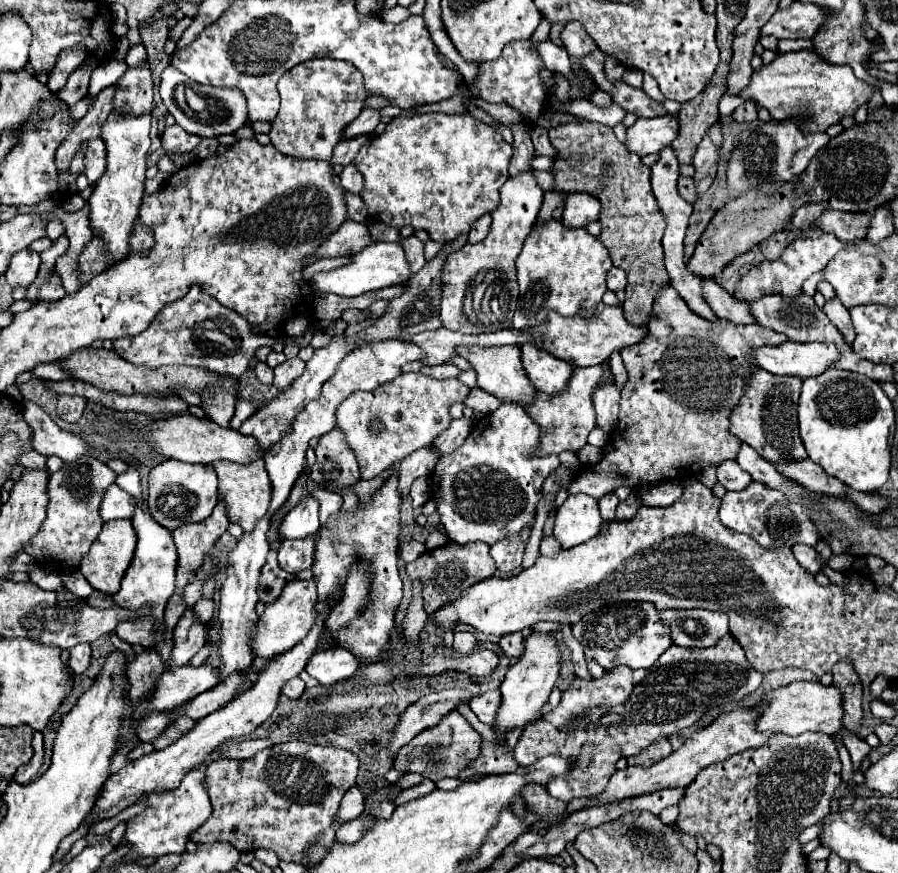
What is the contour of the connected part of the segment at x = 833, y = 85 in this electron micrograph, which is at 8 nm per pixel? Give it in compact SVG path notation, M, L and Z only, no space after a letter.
M796 51L796 53L786 53L786 55L778 53L772 63L762 65L760 71L754 71L750 77L750 83L738 93L738 97L752 99L756 105L766 107L770 111L772 119L778 119L778 121L796 117L796 115L808 115L812 121L804 127L806 131L826 131L828 125L838 123L842 117L854 115L854 111L872 97L872 91L874 91L874 87L870 83L854 77L850 65L834 65L834 63L824 61L816 53Z

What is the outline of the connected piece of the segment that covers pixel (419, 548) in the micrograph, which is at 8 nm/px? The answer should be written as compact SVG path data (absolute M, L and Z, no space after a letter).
M408 539L408 541L402 541L402 543L400 543L400 553L398 553L398 555L400 555L402 561L410 563L410 561L418 559L418 555L422 555L424 551L426 551L424 543L414 541L414 539Z

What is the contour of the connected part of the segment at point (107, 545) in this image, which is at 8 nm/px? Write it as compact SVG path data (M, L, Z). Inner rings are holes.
M120 519L120 521L108 521L104 523L100 537L94 541L94 545L90 547L90 553L86 553L86 557L80 563L80 571L86 577L86 581L102 591L102 593L110 593L114 595L120 589L120 581L122 575L126 573L132 555L134 555L134 545L136 545L136 533L132 529L130 519Z

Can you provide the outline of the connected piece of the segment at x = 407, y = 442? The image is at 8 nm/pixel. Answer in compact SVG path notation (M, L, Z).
M402 373L372 391L352 393L336 411L336 429L352 449L362 479L374 479L412 451L426 447L450 425L448 407L464 401L470 389L458 379L432 379L422 373Z

